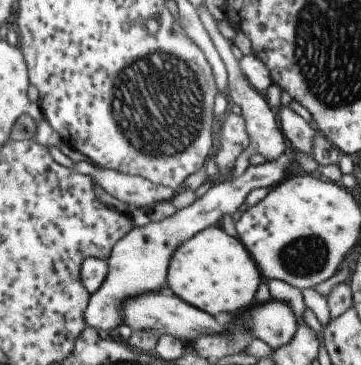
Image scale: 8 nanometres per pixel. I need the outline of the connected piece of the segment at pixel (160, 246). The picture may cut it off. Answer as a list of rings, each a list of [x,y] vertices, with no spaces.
[[[283,153],[279,159],[268,161],[258,165],[248,165],[247,169],[239,177],[231,177],[222,180],[218,185],[212,185],[197,200],[176,210],[172,215],[160,221],[149,221],[147,225],[131,226],[130,230],[117,239],[117,243],[111,247],[111,253],[107,257],[107,275],[99,289],[89,295],[83,314],[86,327],[91,329],[111,331],[121,325],[121,303],[127,297],[143,295],[143,293],[155,293],[155,291],[167,290],[165,275],[167,265],[171,259],[171,253],[187,239],[191,239],[195,233],[203,228],[218,226],[223,215],[236,216],[242,208],[245,195],[255,187],[272,188],[288,177],[289,162],[291,159]]]

